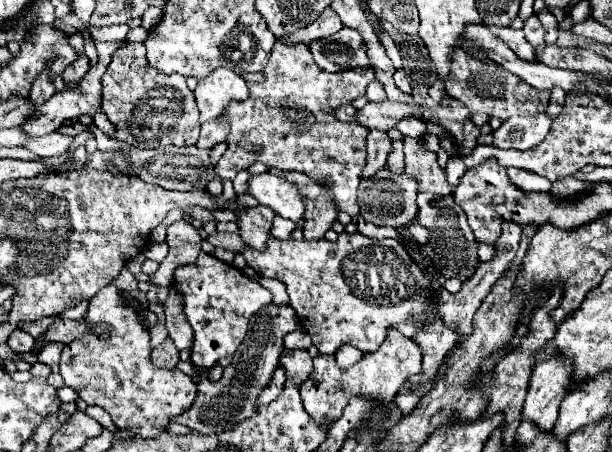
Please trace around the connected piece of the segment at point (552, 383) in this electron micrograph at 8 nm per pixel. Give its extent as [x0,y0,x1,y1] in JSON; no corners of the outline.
[523,360,571,432]

